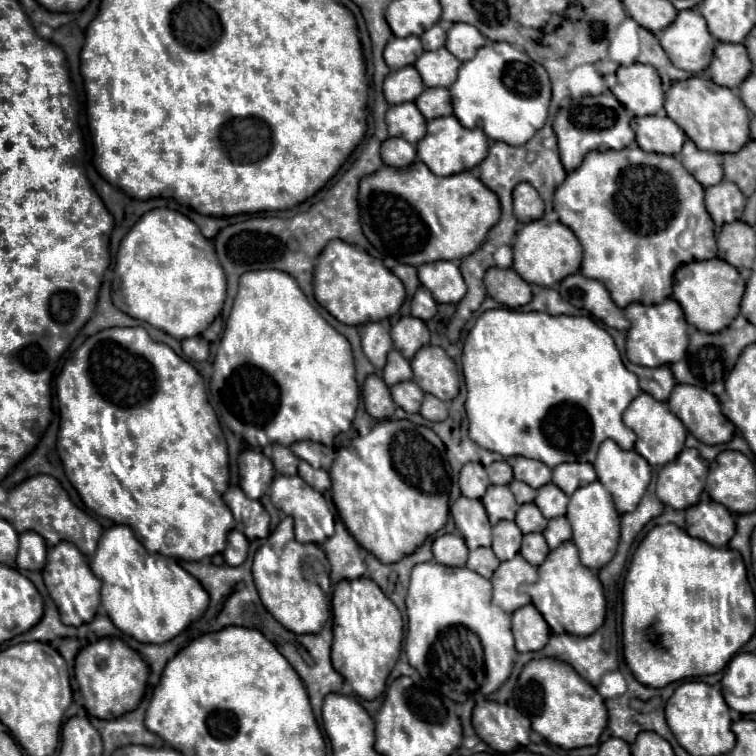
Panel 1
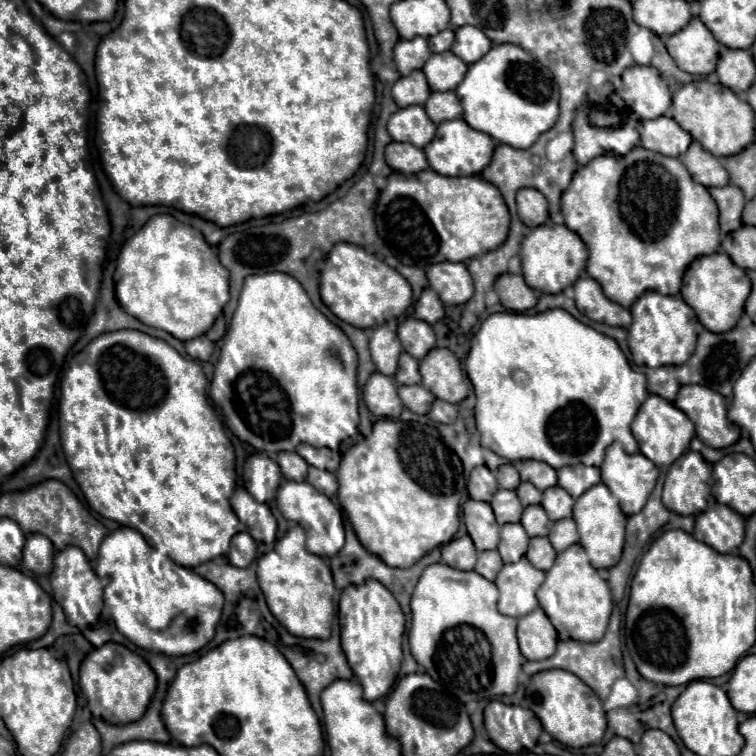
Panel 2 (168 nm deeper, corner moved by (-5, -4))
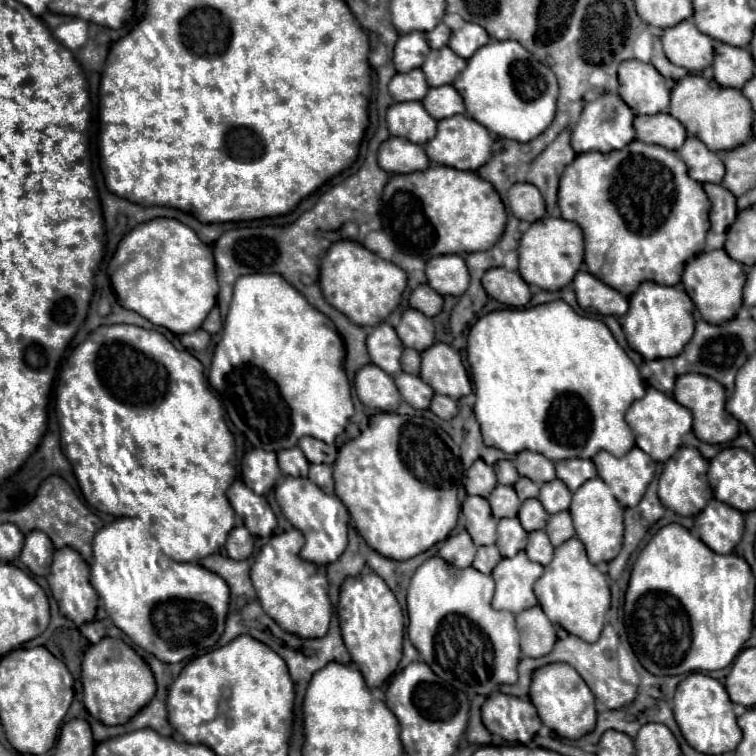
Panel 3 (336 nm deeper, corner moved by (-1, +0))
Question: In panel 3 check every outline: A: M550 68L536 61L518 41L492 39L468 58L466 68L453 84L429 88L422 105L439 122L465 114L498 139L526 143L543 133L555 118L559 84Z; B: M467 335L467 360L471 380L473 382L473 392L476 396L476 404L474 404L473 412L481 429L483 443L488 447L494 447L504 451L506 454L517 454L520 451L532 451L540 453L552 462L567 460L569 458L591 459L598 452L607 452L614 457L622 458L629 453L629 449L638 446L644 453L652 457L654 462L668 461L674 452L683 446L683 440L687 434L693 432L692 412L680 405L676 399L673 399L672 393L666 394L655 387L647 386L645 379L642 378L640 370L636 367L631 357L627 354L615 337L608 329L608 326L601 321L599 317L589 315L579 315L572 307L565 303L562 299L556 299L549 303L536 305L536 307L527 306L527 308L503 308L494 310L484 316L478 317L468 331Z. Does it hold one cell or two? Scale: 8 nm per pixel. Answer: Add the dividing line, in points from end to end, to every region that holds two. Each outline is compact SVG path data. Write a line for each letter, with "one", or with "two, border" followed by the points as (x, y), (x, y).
A: two, border (453, 84), (455, 90), (463, 99), (466, 114)
B: two, border (647, 386), (644, 394), (635, 400), (624, 413), (625, 421), (633, 434), (635, 445)

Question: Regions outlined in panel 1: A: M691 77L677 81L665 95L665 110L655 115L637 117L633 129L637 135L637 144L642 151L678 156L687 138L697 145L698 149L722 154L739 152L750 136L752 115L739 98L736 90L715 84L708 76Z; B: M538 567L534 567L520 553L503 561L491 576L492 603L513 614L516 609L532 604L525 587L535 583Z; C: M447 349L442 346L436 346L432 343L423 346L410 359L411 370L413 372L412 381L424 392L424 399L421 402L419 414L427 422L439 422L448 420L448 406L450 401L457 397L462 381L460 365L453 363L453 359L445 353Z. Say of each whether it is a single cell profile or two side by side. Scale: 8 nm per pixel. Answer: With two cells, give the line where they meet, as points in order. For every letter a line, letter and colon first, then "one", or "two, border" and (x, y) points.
A: two, border (666, 115), (678, 126), (687, 137)
B: one
C: two, border (424, 394), (433, 394), (448, 403)

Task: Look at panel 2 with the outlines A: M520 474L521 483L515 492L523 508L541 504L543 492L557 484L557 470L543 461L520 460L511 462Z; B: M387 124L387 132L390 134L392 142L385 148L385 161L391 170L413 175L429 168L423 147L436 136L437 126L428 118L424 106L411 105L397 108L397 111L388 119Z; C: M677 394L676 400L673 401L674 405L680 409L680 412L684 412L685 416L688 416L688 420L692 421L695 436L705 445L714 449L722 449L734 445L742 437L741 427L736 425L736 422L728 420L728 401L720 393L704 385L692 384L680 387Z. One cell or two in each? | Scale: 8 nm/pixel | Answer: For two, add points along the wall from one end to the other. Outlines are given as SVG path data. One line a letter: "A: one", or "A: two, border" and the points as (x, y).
A: two, border (521, 482), (531, 482), (543, 491)
B: two, border (392, 140), (411, 142), (422, 148)
C: one

